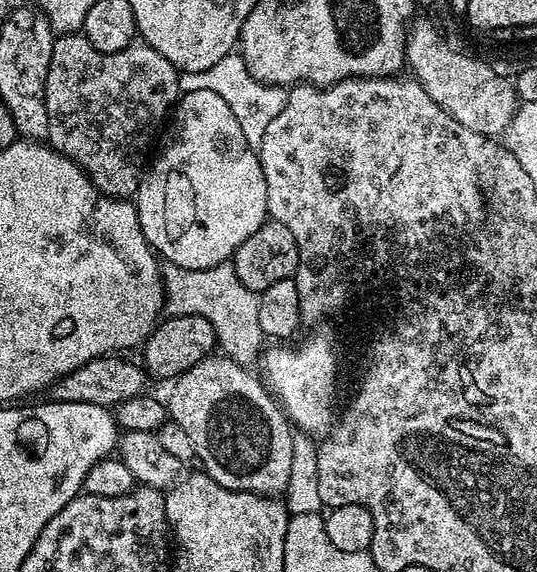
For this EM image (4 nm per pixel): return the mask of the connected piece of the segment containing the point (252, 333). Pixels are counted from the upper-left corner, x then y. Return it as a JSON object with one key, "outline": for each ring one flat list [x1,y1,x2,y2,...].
{"outline":[[232,263,216,265,212,269,183,269,165,264,162,269,164,309,171,316,198,315,214,327,217,346,238,364,250,367,259,360,264,349,265,335,258,324,258,293,243,286]]}

